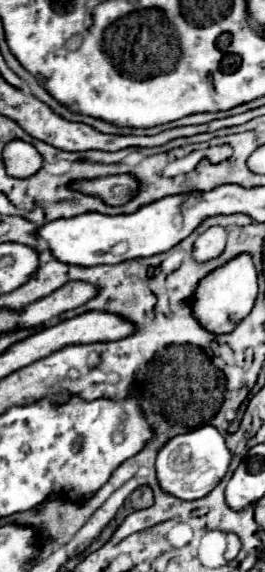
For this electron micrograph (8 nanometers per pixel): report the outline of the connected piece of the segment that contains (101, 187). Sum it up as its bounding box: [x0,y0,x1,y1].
[68,174,140,206]

